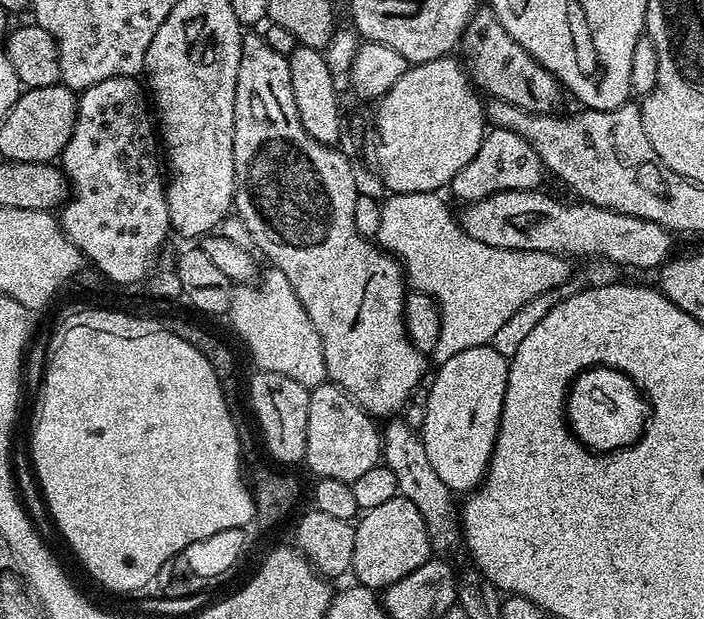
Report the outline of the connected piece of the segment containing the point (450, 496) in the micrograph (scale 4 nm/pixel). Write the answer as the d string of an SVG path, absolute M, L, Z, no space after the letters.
M392 418L387 421L388 425L382 428L382 460L387 464L390 470L394 470L394 478L398 478L398 486L400 487L399 495L404 496L410 502L414 502L414 506L418 506L418 514L422 514L422 518L426 522L426 530L428 537L432 543L433 553L448 554L444 552L461 551L462 533L458 523L458 504L455 504L454 494L446 486L446 482L442 482L442 478L438 478L434 466L430 466L430 458L426 458L426 446L422 439L421 433L417 429L408 425L407 419Z

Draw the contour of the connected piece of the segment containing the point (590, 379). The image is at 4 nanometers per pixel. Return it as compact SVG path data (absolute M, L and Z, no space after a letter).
M593 366L586 372L581 372L568 389L568 403L566 405L566 419L573 436L581 444L596 444L596 448L613 448L615 444L628 444L636 432L640 432L640 420L650 415L650 405L643 392L636 387L636 383L624 372L607 366Z

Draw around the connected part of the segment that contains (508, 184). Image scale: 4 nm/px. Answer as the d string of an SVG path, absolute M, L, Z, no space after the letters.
M492 128L484 137L478 154L454 177L450 192L460 202L481 200L490 194L512 189L530 189L539 187L544 167L533 148L524 138L505 128Z

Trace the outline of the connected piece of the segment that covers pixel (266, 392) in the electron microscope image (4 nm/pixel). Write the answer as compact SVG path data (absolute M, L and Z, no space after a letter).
M257 371L255 375L252 384L247 385L247 390L263 447L264 444L268 447L267 455L275 463L281 466L299 465L306 454L306 426L310 418L309 389L294 382L294 378L286 378L286 374Z

